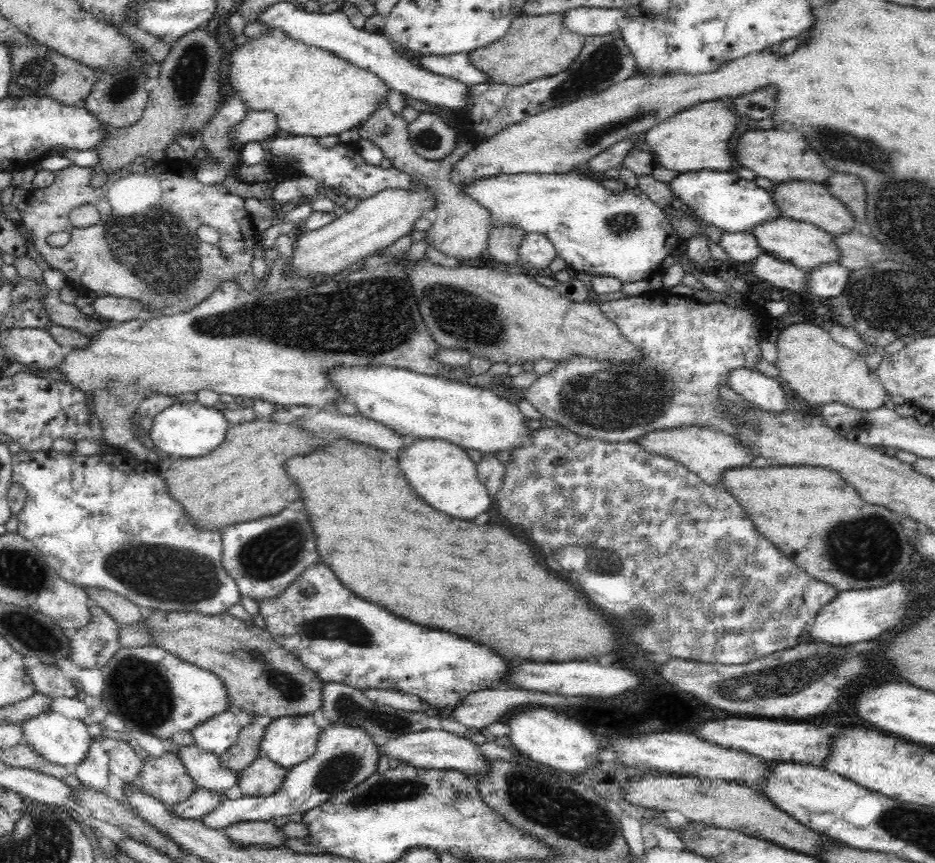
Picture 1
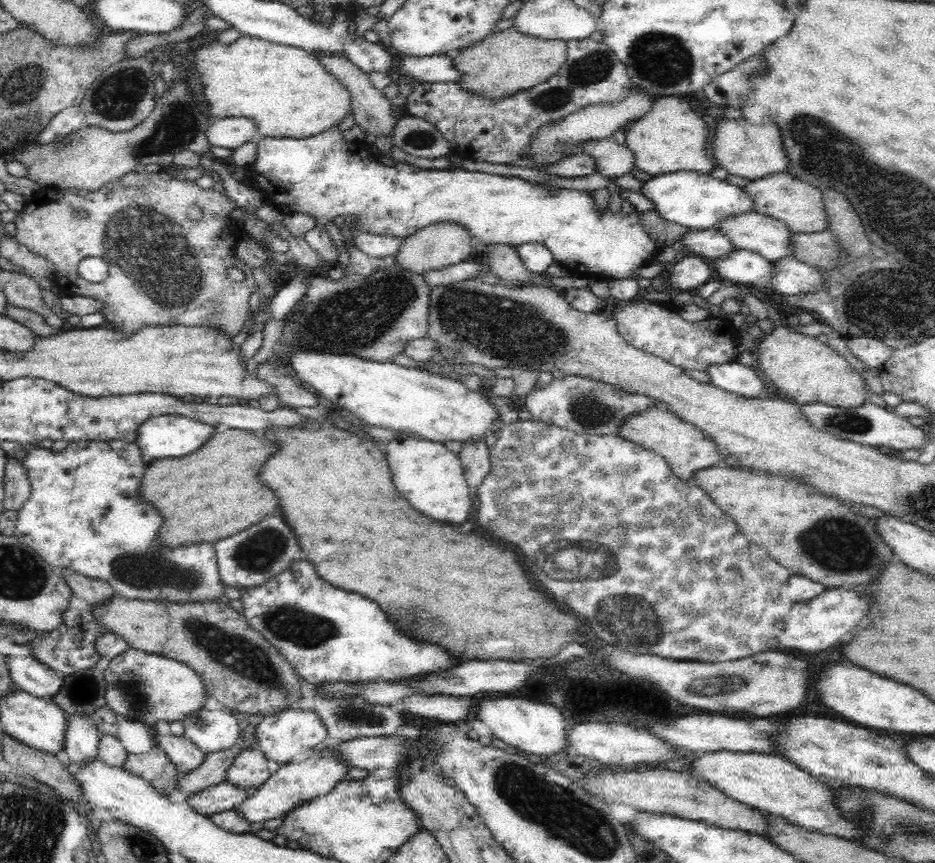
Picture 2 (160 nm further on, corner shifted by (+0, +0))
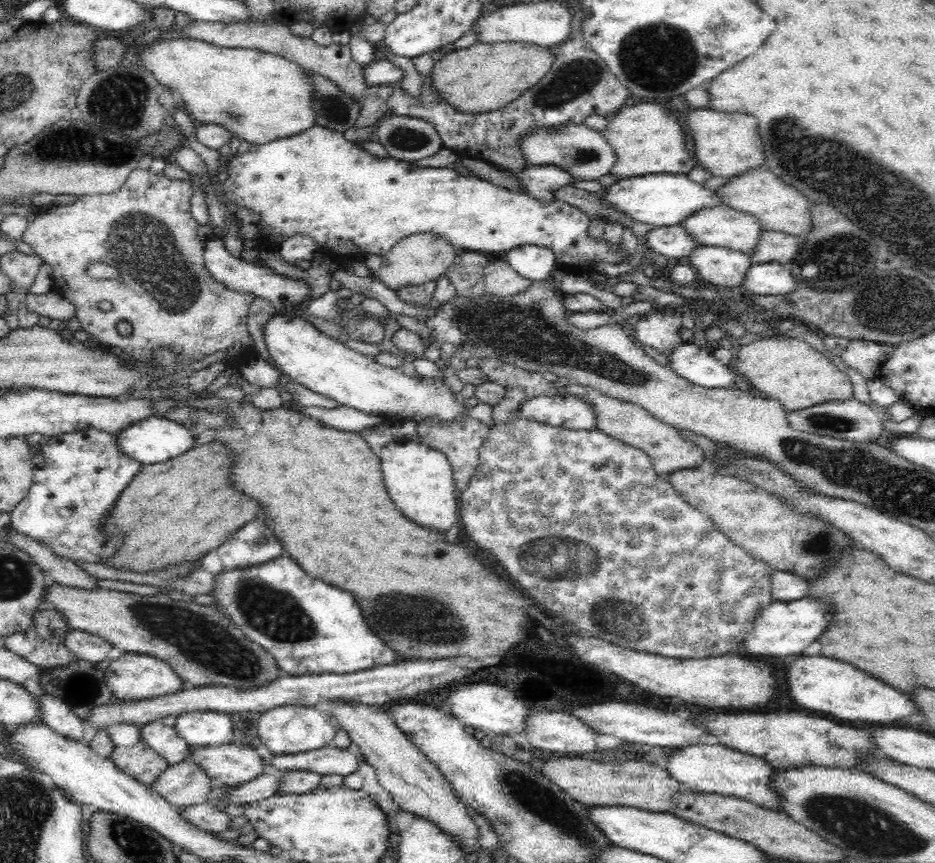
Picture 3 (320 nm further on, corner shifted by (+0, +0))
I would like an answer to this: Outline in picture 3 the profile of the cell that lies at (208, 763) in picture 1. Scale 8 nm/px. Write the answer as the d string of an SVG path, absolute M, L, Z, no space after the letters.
M162 721L142 725L140 740L157 752L169 765L188 760L189 744L176 732L175 727L165 726Z

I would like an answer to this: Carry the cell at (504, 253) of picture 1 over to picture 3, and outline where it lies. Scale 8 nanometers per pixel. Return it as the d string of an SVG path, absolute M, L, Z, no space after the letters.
M503 257L490 263L484 270L484 289L494 296L514 296L523 293L532 284L530 279L523 279Z

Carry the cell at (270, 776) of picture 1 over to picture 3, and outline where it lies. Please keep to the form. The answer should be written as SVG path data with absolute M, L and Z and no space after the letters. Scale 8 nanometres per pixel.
M212 744L209 747L190 747L188 760L196 763L209 776L213 784L226 784L230 787L244 784L264 772L264 762L256 749L246 744Z

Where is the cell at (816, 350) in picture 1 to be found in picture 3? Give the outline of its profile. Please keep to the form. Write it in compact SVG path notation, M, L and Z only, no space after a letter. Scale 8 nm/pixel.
M767 336L765 339L756 339L736 349L736 358L730 364L734 373L742 375L754 388L757 388L760 392L764 392L764 398L778 400L778 403L782 405L782 408L786 412L853 397L852 383L847 374L843 374L838 367L830 363L830 360L826 356L816 351L804 341L785 336Z

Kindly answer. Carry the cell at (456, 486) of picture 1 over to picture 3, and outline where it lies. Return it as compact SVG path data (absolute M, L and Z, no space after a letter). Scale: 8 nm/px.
M405 440L387 444L378 455L382 480L396 508L424 528L448 530L458 522L458 490L446 456L438 450Z

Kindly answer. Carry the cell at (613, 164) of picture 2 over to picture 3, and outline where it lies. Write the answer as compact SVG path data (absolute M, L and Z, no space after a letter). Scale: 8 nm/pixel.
M566 124L561 127L543 127L526 135L520 142L527 168L532 166L556 166L571 178L596 180L612 171L617 157L602 133L591 130L586 124Z

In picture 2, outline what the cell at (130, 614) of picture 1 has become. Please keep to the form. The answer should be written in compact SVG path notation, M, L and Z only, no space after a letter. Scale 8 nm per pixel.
M60 567L58 570L73 595L86 600L90 608L110 601L115 595L110 584L104 580L88 579L86 576L71 571L70 568Z

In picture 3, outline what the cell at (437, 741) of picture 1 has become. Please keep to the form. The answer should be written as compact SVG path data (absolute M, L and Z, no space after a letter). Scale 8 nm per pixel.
M324 747L308 752L274 755L270 754L269 763L280 772L290 772L291 770L306 770L320 774L340 774L346 776L356 772L360 762L364 762L360 753L358 756L350 754L347 749L336 747Z

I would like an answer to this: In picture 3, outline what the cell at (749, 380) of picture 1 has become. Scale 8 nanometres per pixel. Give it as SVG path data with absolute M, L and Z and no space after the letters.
M694 342L678 344L666 357L671 372L702 388L730 388L737 376L730 365L722 365Z

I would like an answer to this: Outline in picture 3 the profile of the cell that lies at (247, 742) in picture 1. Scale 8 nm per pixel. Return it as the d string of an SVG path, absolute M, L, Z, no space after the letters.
M184 760L168 765L149 787L158 796L180 809L204 803L212 784L202 768L190 760Z

